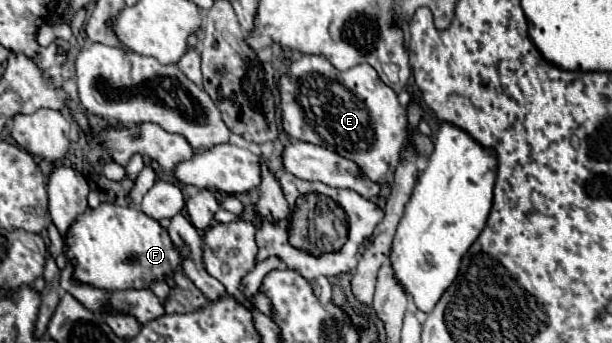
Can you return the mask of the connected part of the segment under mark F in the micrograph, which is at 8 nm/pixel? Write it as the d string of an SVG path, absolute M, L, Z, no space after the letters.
M100 204L96 210L88 208L84 216L72 224L66 246L66 256L76 260L74 278L106 290L148 288L150 282L170 278L182 264L180 248L156 220L136 208L116 204Z

